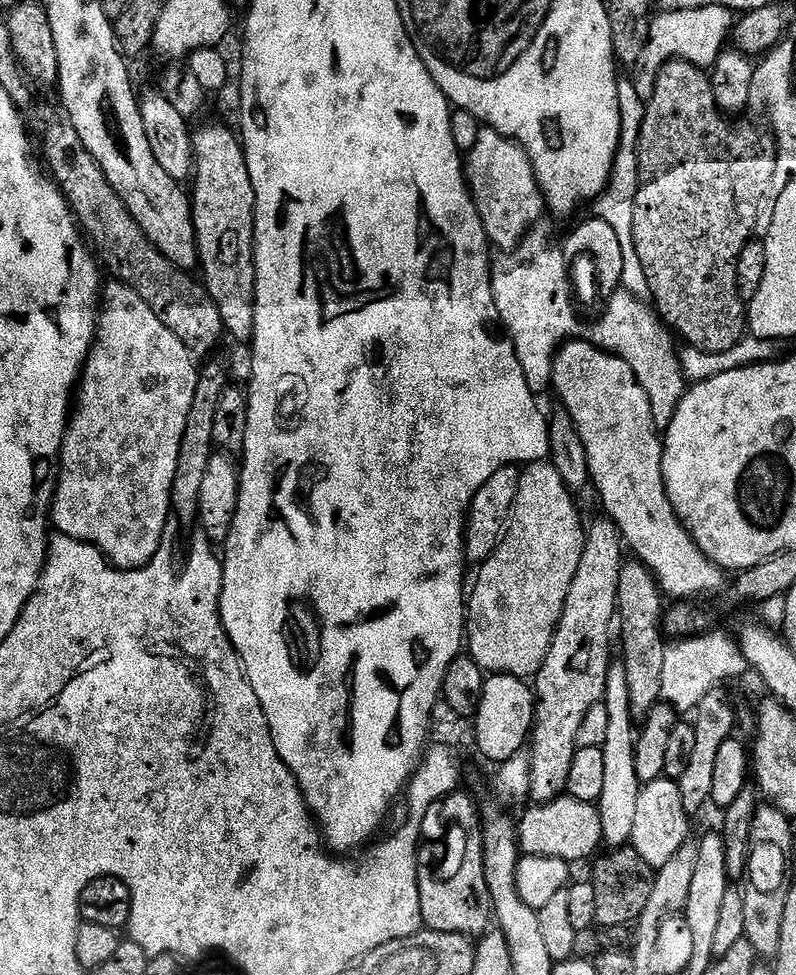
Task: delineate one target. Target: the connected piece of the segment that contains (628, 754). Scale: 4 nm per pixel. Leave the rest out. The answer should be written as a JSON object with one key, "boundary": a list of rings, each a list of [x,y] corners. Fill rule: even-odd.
{"boundary":[[[613,662],[609,666],[602,702],[606,706],[606,714],[610,714],[610,727],[603,747],[606,758],[606,778],[602,781],[602,794],[598,807],[602,818],[604,844],[609,849],[615,850],[625,847],[632,839],[634,818],[638,815],[638,798],[642,787],[638,778],[638,770],[634,766],[638,728],[632,719],[630,685],[627,682],[623,663]]]}

